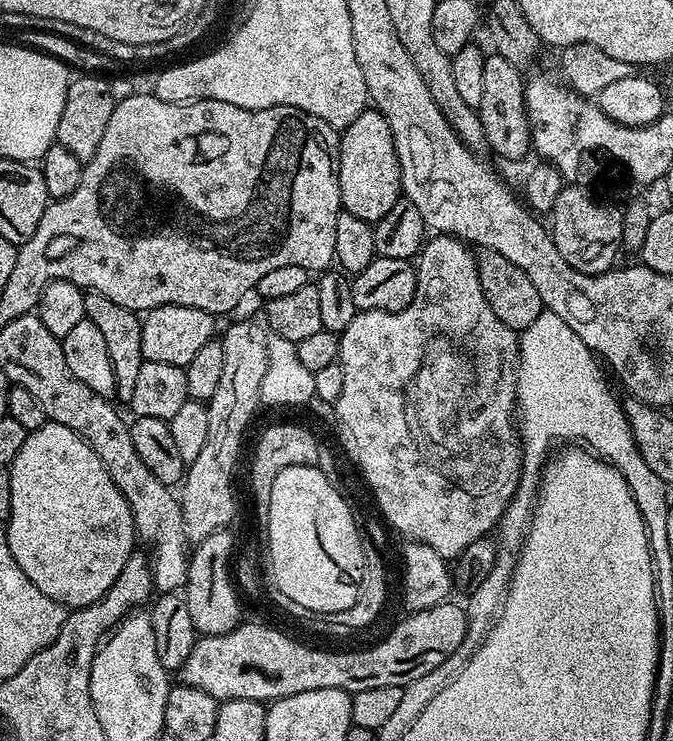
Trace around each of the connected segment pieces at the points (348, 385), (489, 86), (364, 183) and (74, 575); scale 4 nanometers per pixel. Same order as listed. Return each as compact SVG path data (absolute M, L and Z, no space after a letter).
M443 234L425 239L415 257L414 267L416 289L410 306L406 306L401 312L357 311L354 322L350 322L350 326L346 326L346 330L339 333L338 363L342 366L342 394L338 394L334 411L336 420L344 431L344 448L352 455L351 463L364 475L364 480L368 483L381 514L388 519L389 526L408 536L404 538L409 541L434 546L438 554L442 554L445 560L452 562L462 554L462 550L466 550L466 546L470 546L470 542L485 539L491 533L488 531L491 528L493 531L499 525L508 501L520 486L522 445L514 427L516 369L520 363L520 343L513 328L506 326L498 318L498 314L490 310L490 302L486 302L482 282L478 278L473 249L465 241Z
M495 54L484 57L483 93L479 106L482 130L488 139L487 147L493 148L504 160L520 160L532 148L532 132L528 128L528 115L524 101L525 77L521 69Z
M365 108L350 126L339 133L340 165L338 182L340 183L340 207L354 214L367 224L386 218L387 212L402 198L400 187L400 163L394 146L394 134L390 134L390 122L375 108Z
M46 422L41 428L29 431L26 442L22 442L22 450L18 450L18 454L8 468L8 473L10 474L10 518L6 521L8 545L10 554L14 554L14 562L18 562L18 566L22 566L22 574L26 574L26 578L30 578L30 582L34 582L34 586L38 586L38 590L42 590L42 594L54 598L59 604L64 605L65 609L85 608L98 602L104 597L106 590L110 590L110 586L114 586L118 574L122 574L122 566L126 566L126 562L134 554L135 548L132 547L137 547L138 544L130 506L124 495L118 490L118 486L114 486L114 478L110 478L110 474L106 474L106 466L102 466L98 454L94 454L91 446L78 434L74 434L74 430L61 424Z

